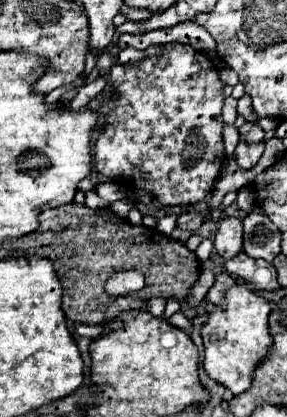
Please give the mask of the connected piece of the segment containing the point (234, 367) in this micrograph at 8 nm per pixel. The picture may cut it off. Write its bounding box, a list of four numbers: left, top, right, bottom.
[201,284,271,394]

